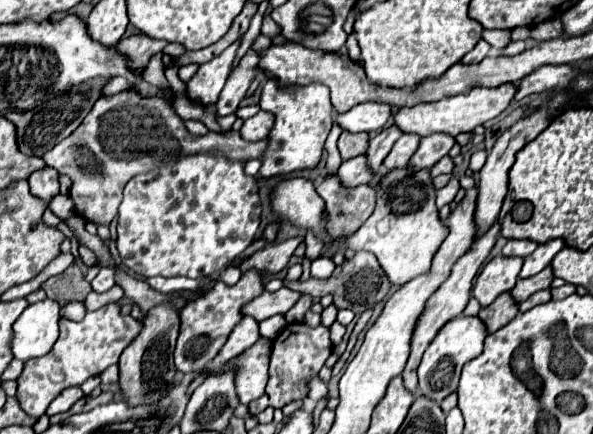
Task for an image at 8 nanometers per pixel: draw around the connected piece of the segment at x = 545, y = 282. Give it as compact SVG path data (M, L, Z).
M546 266L546 268L544 268L540 274L536 274L536 276L530 276L530 278L526 278L526 280L518 278L516 286L514 286L510 292L512 292L514 300L524 302L530 294L534 294L534 292L538 292L538 290L544 290L544 288L550 288L552 280L554 280L552 266Z

